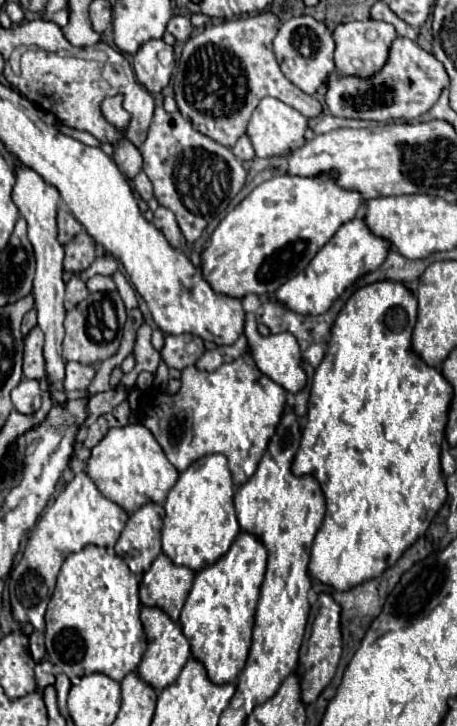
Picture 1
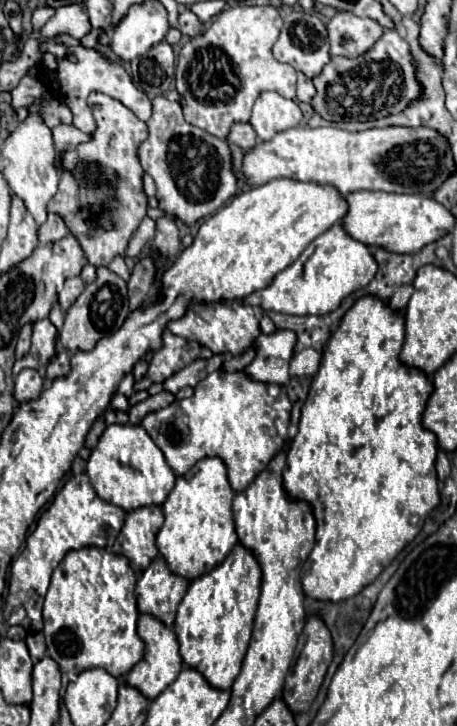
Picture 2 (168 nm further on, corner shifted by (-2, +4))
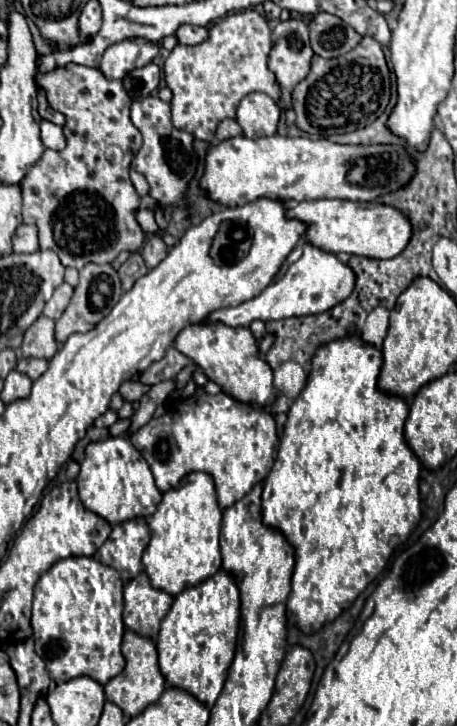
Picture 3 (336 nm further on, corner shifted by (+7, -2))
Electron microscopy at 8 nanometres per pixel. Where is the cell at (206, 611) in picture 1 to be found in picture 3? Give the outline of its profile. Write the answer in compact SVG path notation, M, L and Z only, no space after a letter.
M220 570L202 584L186 588L174 596L174 604L162 620L156 640L158 666L166 684L190 692L196 700L212 708L234 658L238 628L240 592L228 572Z

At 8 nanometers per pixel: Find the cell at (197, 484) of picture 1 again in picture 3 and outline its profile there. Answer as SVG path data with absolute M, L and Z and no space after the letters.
M190 472L178 488L164 492L156 512L148 518L152 532L150 544L144 550L142 564L156 590L176 596L184 588L200 584L220 570L220 522L222 510L216 500L214 480L206 472Z

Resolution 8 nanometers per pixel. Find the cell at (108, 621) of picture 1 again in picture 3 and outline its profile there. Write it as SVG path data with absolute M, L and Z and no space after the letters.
M66 558L44 572L34 590L32 628L36 654L44 660L56 684L88 676L100 684L124 670L120 644L122 624L122 580L118 572L94 558Z

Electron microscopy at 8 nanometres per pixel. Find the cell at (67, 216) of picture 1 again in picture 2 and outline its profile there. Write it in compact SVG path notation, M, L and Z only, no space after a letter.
M49 214L47 222L39 228L39 242L41 244L49 244L49 242L57 242L61 238L65 238L69 234L67 224L63 222L63 218L59 218L59 214Z

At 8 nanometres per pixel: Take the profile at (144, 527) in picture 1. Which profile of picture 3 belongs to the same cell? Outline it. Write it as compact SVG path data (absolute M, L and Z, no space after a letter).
M134 518L112 528L112 534L100 548L100 562L118 572L142 572L142 552L150 542L150 528L144 518Z

